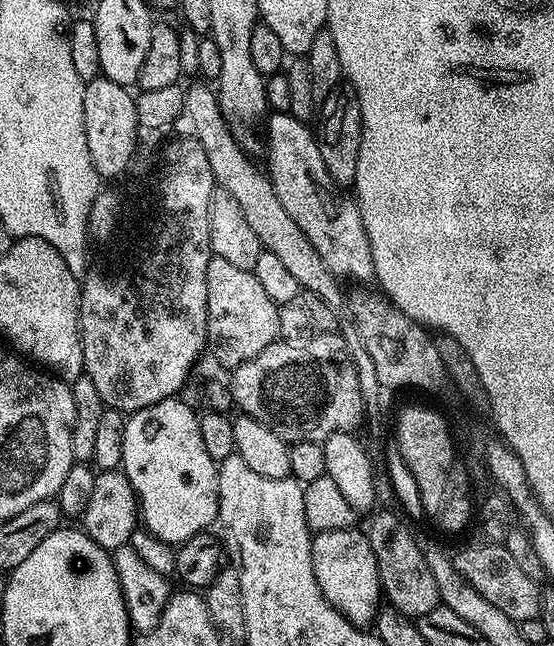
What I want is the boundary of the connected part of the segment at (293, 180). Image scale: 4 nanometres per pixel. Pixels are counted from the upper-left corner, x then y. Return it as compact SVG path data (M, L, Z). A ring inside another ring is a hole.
M275 112L267 117L268 170L266 177L282 208L298 224L318 258L337 278L368 280L375 277L370 238L362 222L359 203L351 195L340 197L341 189L327 172L319 154L319 139L307 123L287 112Z

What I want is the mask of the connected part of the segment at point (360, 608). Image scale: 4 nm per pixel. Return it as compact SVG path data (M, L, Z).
M353 526L315 533L312 537L312 561L314 578L324 597L352 624L368 626L375 621L381 607L382 589L374 550L370 550L367 535L358 529Z

